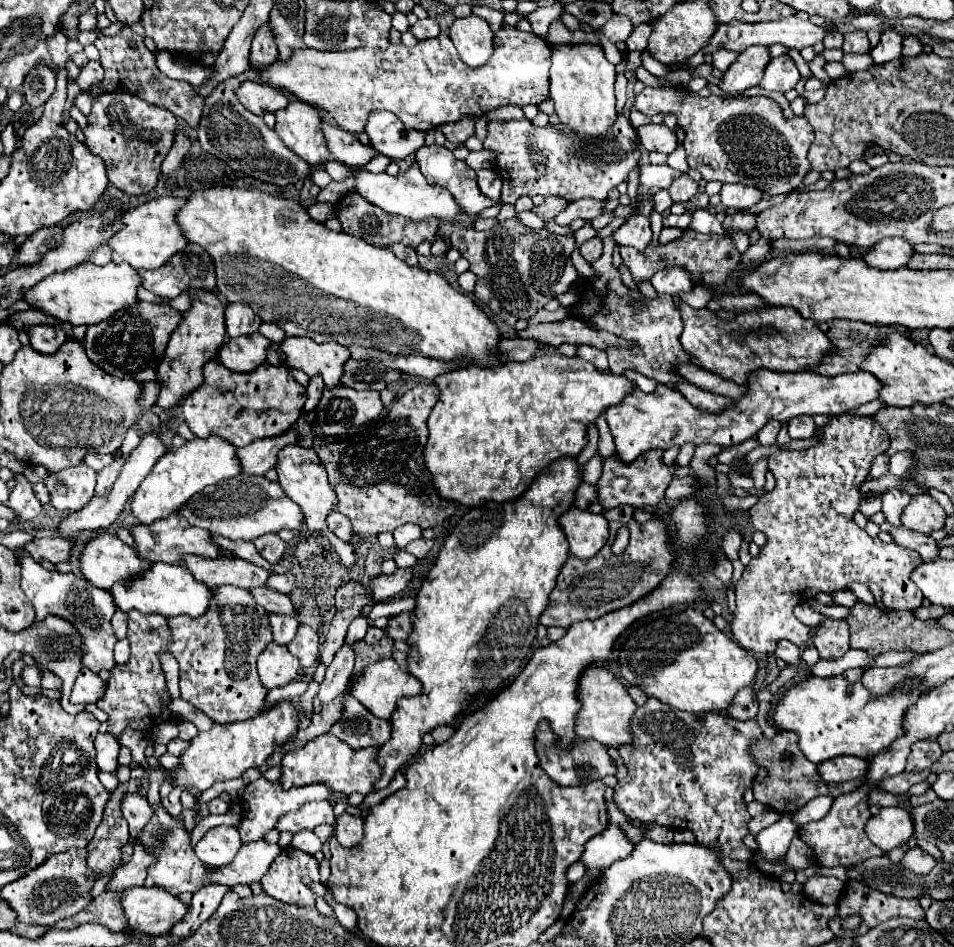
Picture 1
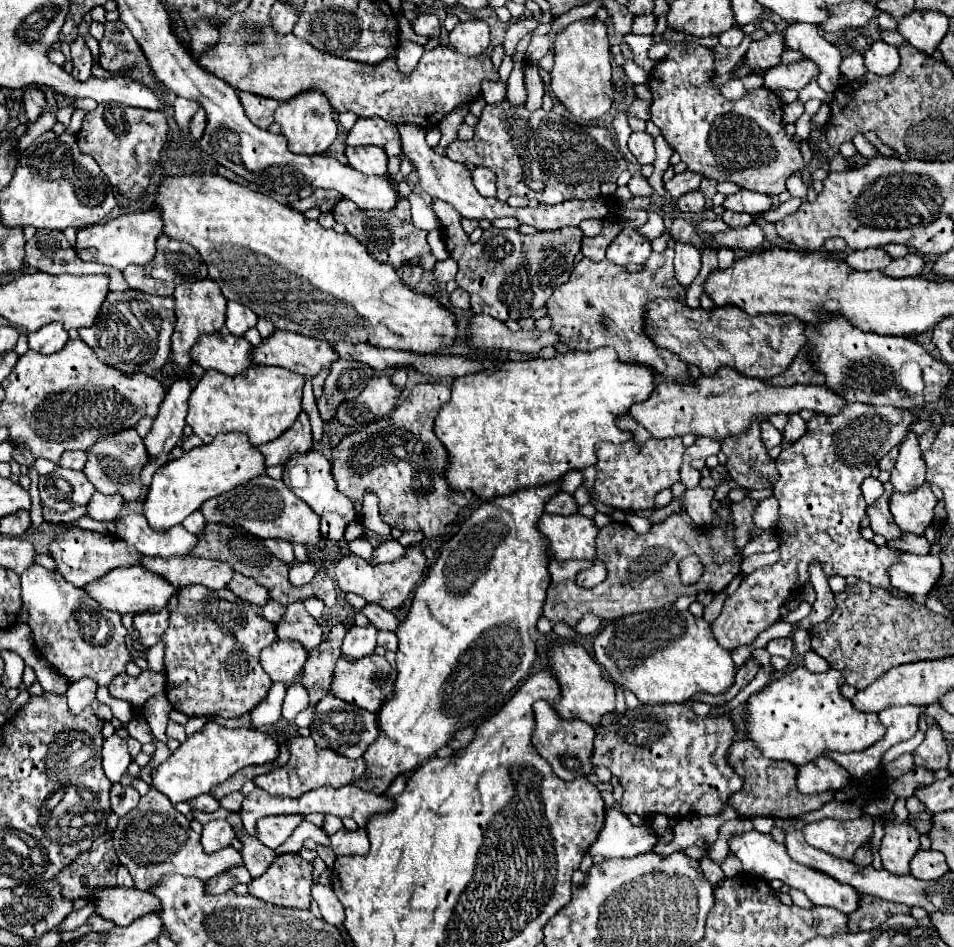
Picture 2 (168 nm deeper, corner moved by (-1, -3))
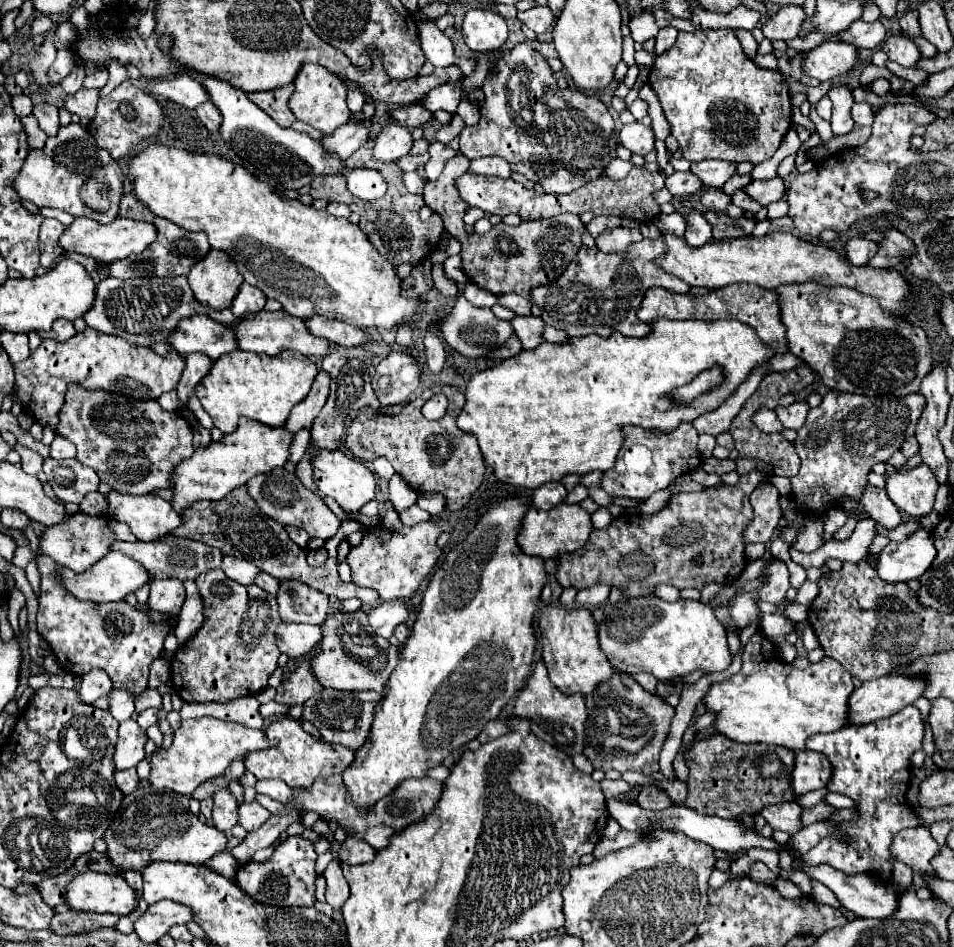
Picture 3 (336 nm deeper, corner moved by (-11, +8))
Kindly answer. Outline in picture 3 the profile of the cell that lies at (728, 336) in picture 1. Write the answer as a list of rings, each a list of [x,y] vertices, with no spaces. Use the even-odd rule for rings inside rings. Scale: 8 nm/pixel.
[[[727,285],[709,291],[707,295],[695,295],[695,293],[671,293],[661,287],[651,287],[647,289],[641,307],[637,309],[637,317],[645,323],[657,319],[657,317],[669,317],[669,319],[703,319],[703,321],[713,321],[713,319],[737,319],[747,325],[751,325],[759,337],[771,345],[775,351],[783,353],[787,351],[787,341],[785,341],[785,325],[781,323],[779,315],[779,303],[777,303],[777,293],[769,289],[761,289],[757,285]]]

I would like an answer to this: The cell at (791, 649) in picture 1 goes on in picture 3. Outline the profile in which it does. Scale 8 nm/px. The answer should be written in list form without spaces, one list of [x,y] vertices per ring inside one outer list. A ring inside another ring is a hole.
[[[769,613],[769,615],[763,615],[761,617],[761,631],[773,643],[781,643],[785,639],[785,635],[789,631],[793,631],[793,629],[795,629],[795,625],[785,615]]]

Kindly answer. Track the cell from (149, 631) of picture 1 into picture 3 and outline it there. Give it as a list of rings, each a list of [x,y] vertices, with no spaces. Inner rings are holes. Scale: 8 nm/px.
[[[163,579],[151,581],[151,595],[149,595],[149,609],[153,611],[169,611],[177,615],[185,601],[185,587],[177,579]]]

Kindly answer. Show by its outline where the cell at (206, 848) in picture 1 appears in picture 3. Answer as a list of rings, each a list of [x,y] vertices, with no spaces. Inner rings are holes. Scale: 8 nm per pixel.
[[[227,787],[213,793],[213,823],[219,831],[237,825],[237,799]]]

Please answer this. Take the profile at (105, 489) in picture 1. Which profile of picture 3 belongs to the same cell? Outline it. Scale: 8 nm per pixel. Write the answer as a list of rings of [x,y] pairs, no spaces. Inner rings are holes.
[[[69,385],[65,395],[65,405],[59,411],[59,425],[57,435],[63,439],[69,439],[77,449],[77,461],[95,469],[99,479],[107,483],[111,489],[117,489],[121,493],[131,495],[145,495],[155,489],[169,489],[173,485],[173,469],[183,459],[189,459],[193,455],[193,429],[175,411],[163,411],[157,401],[141,401],[133,399],[121,393],[111,393],[103,389],[83,389],[81,385]]]

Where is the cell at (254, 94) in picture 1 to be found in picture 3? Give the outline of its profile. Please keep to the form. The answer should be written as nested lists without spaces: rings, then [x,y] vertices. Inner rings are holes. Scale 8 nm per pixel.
[[[293,83],[279,87],[279,89],[269,89],[269,91],[257,91],[257,93],[249,93],[249,99],[263,109],[269,117],[273,117],[273,121],[279,127],[291,127],[291,123],[295,121],[295,115],[291,113],[287,101],[293,95]]]

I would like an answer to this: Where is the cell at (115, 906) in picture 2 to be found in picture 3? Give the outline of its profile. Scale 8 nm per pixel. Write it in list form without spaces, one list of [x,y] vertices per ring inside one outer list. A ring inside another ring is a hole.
[[[83,871],[67,885],[65,905],[83,913],[129,915],[137,907],[137,897],[121,875]]]

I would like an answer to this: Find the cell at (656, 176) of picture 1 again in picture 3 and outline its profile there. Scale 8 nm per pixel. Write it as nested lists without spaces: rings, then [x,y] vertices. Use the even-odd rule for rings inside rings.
[[[709,159],[701,163],[691,165],[691,173],[697,175],[705,187],[715,187],[721,189],[723,183],[737,171],[737,163],[731,161],[719,161],[719,159]]]

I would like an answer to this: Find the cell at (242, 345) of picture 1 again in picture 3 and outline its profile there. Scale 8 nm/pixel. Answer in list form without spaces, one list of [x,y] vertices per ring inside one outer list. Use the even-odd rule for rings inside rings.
[[[193,315],[177,325],[175,331],[169,333],[169,345],[181,353],[189,355],[193,351],[209,353],[213,361],[237,347],[233,331],[225,325],[213,321],[211,317]]]

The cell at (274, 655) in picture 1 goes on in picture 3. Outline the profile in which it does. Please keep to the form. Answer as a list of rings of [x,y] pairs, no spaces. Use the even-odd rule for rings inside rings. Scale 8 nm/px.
[[[281,621],[281,625],[277,625],[275,629],[275,637],[281,653],[289,655],[289,659],[299,659],[311,653],[321,641],[321,627]]]

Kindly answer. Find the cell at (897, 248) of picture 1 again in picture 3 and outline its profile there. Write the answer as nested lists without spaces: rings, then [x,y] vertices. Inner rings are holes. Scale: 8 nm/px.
[[[851,237],[845,243],[845,257],[851,265],[867,265],[869,257],[873,257],[875,251],[877,251],[877,243],[867,241],[863,237]]]

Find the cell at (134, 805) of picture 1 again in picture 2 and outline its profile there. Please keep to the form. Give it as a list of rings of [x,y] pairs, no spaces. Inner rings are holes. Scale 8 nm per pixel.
[[[113,784],[113,788],[111,788],[111,808],[119,818],[127,816],[131,810],[135,810],[137,804],[139,804],[137,790],[133,790],[131,786]]]

